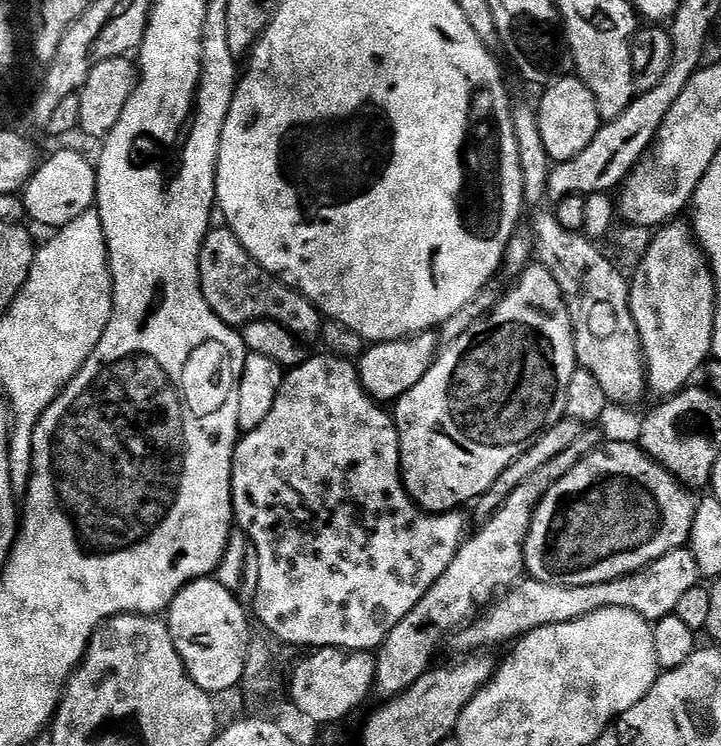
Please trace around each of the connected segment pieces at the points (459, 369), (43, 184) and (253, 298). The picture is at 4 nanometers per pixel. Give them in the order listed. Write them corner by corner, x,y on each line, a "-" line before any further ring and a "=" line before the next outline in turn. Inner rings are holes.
529,264
515,284
510,292
503,293
487,317
437,355
426,378
414,390
395,401
404,485
425,512
455,512
463,509
463,504
479,500
510,462
521,456
545,428
563,420
568,411
566,390
570,390
570,378
578,367
572,311
554,274
544,264
=
68,148
65,152
56,152
48,161
41,163
33,176
28,179
28,185
24,187
22,193
24,201
24,211
27,219
37,220
40,224
45,224
48,230
59,230
65,228
74,218
86,214
96,202
96,170
93,161
88,161
80,152
=
219,227
208,231
200,247
200,285
210,310
237,330
256,320
276,320
301,341
309,342
315,336
317,339
326,323
320,309
295,288
289,288
284,281
271,276
228,227

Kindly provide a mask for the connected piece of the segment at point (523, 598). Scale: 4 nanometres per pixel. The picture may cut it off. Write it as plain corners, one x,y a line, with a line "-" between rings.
688,546
670,550
670,554
664,554
662,558
634,574
626,574
610,582
594,582
594,586
562,586
554,582
525,578
517,587
505,591
491,607
465,624
451,637
450,644
460,654
492,650
495,649
495,644
510,644
542,626
574,622
578,618
586,618
586,614
594,614
594,610
607,608
634,610
642,614
642,618
655,622
673,615
680,599
689,590
697,588
701,580
700,567

